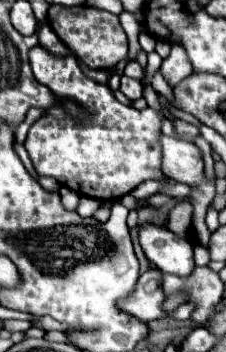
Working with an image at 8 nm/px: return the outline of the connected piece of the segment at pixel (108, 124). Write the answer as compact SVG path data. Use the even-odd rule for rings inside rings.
M34 46L30 50L30 68L34 72L34 78L40 84L46 84L50 92L56 98L56 104L48 108L28 130L26 138L26 150L28 156L34 164L34 170L40 176L52 176L58 180L60 186L68 186L70 190L78 192L80 196L96 198L96 200L120 200L122 196L130 194L138 184L146 180L158 180L162 176L162 154L160 154L160 136L162 136L162 120L164 112L158 112L154 108L144 108L144 110L134 110L132 106L120 104L112 90L106 84L100 84L80 70L78 62L74 56L52 56L48 50L42 46ZM70 100L78 104L84 114L82 118L74 118L68 110L62 108L62 104Z

